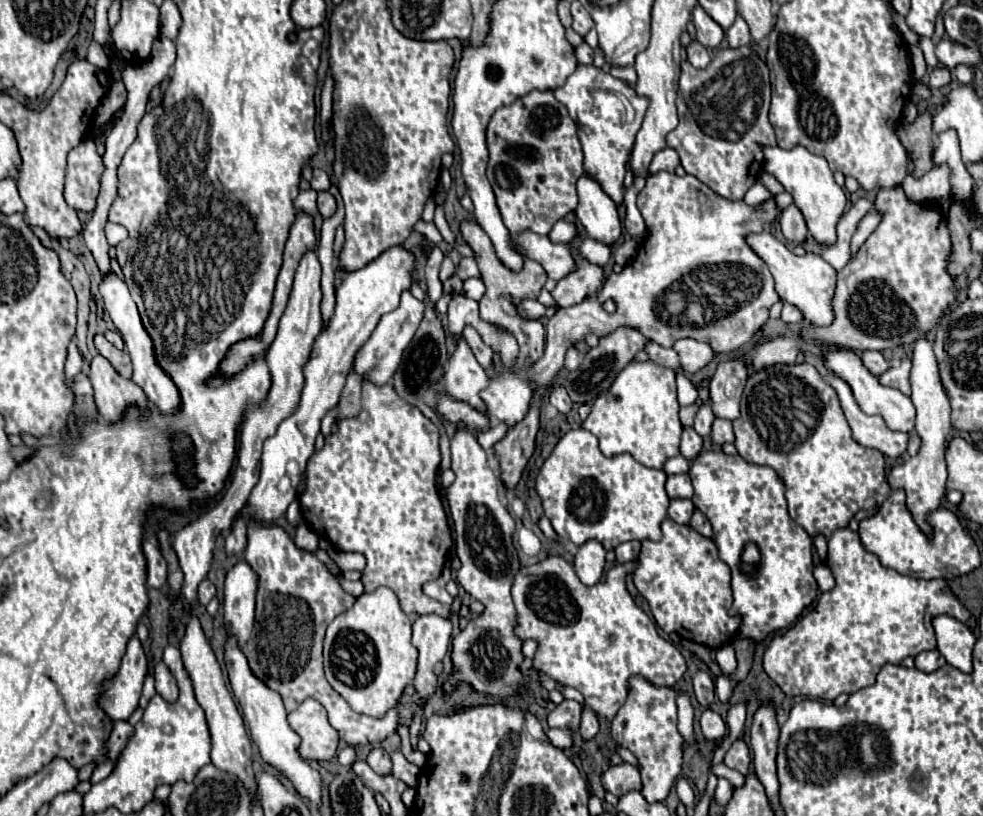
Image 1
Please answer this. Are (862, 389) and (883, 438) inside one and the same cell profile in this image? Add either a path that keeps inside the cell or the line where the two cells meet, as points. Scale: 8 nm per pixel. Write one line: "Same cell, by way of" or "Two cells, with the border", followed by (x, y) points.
Two cells, with the border (830, 374), (843, 379), (849, 385), (857, 405), (865, 413), (880, 415), (885, 419), (887, 425), (895, 431), (913, 433)

